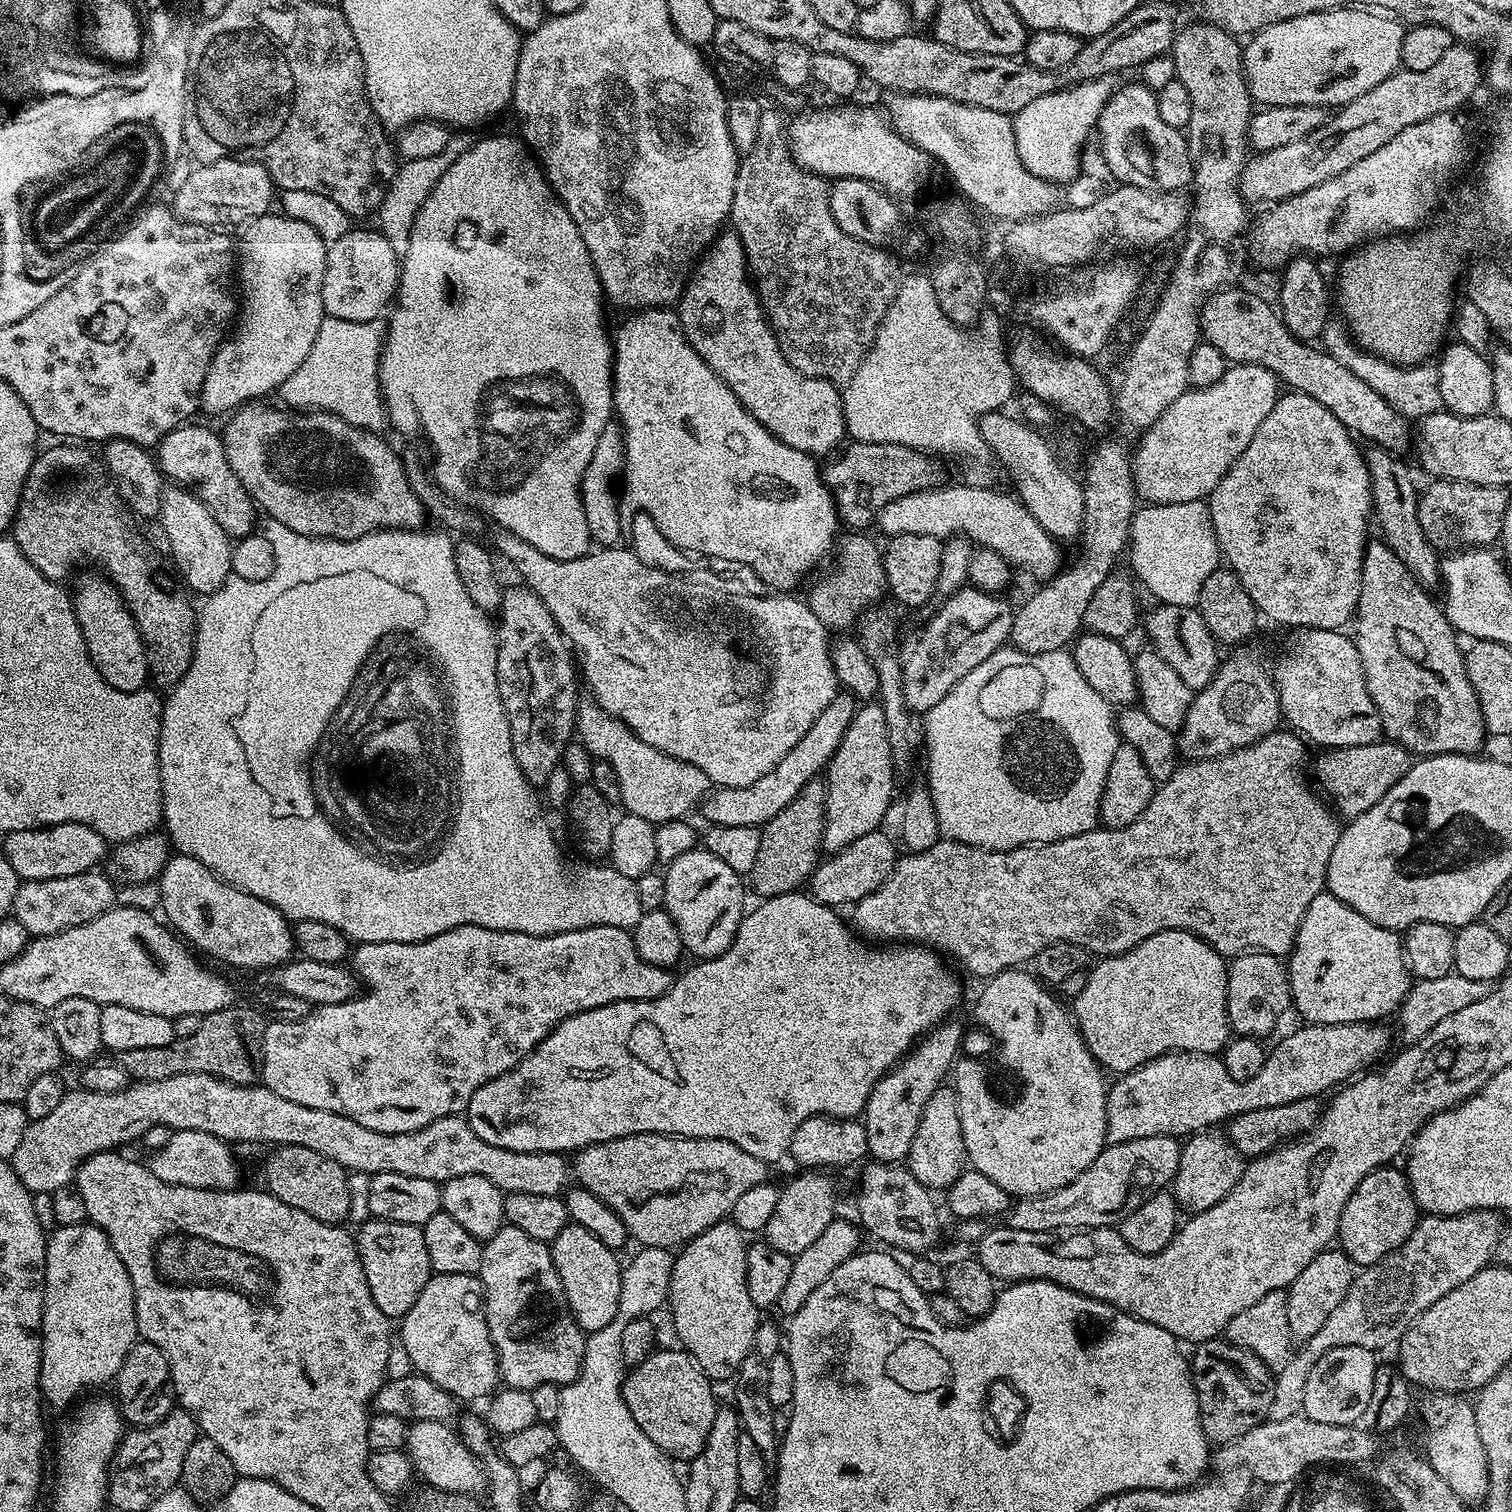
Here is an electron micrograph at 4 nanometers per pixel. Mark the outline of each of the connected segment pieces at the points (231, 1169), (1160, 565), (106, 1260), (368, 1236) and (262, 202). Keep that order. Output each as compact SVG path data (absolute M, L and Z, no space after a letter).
M173 1131L170 1142L166 1142L166 1146L162 1146L157 1152L151 1153L147 1165L154 1175L162 1178L162 1182L170 1182L174 1186L213 1188L227 1192L241 1187L240 1164L236 1161L232 1148L233 1145L229 1141L220 1140L209 1132Z
M1195 500L1141 507L1128 527L1126 560L1132 563L1135 579L1144 583L1159 603L1187 608L1196 606L1202 584L1222 560L1216 535L1212 533L1207 503Z
M85 1222L56 1226L47 1242L44 1313L40 1323L40 1391L47 1403L49 1400L54 1407L64 1408L67 1404L75 1405L87 1388L96 1388L107 1380L109 1383L118 1374L122 1362L126 1362L126 1354L138 1340L136 1299L122 1258L118 1258L107 1234L97 1224Z
M368 1218L360 1232L355 1233L355 1237L362 1270L366 1274L366 1282L378 1310L382 1310L382 1314L390 1318L403 1318L410 1306L418 1302L418 1294L422 1294L426 1282L434 1275L423 1227Z
M220 158L213 164L204 164L196 168L188 176L188 181L180 188L176 196L175 207L183 219L193 224L209 226L228 226L236 220L236 216L255 218L269 215L272 204L273 173L259 162L244 160L248 158Z

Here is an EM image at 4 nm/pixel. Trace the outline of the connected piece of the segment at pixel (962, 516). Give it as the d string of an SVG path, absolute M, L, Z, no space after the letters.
M955 482L949 488L933 486L921 492L911 492L902 498L898 498L881 508L878 513L878 525L885 532L885 537L901 536L902 534L926 534L934 536L943 542L950 536L963 534L973 545L981 548L989 548L1007 561L1013 569L1021 568L1029 572L1036 582L1048 582L1057 572L1061 571L1060 548L1061 545L1049 534L1042 530L1042 526L1030 514L1026 505L1021 504L1015 495L1007 496L1004 492L995 492L995 487L975 488L963 482Z

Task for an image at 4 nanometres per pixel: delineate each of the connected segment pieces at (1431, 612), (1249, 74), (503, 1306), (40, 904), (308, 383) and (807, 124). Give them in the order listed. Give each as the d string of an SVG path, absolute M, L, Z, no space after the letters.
M1380 538L1369 539L1364 546L1360 601L1354 617L1354 639L1366 688L1370 690L1370 698L1374 698L1383 735L1389 741L1402 744L1409 753L1421 757L1442 754L1470 756L1481 751L1486 737L1478 694L1466 674L1464 652L1456 629L1444 617L1443 607L1427 595L1431 596L1424 585L1413 578L1410 570L1406 570L1402 558L1394 554L1389 544Z
M1359 6L1336 8L1332 12L1302 14L1298 18L1266 26L1249 39L1252 40L1249 44L1243 45L1244 78L1252 89L1252 98L1257 105L1270 108L1322 106L1332 110L1374 90L1378 82L1386 82L1386 78L1398 71L1401 67L1400 55L1405 33L1405 25L1399 19Z
M502 1227L484 1244L484 1261L480 1272L488 1287L488 1333L492 1336L492 1345L496 1347L496 1357L500 1359L500 1380L509 1388L521 1390L531 1390L543 1384L563 1386L572 1383L580 1374L586 1336L564 1303L562 1282L552 1261L551 1247L545 1241L530 1238L530 1234L525 1234L523 1230Z
M100 870L86 872L83 876L26 880L16 890L12 916L22 922L22 926L26 926L29 937L58 934L67 928L82 926L102 913L109 912L117 903L115 887L117 885Z
M328 316L322 322L318 338L306 354L306 362L278 389L283 403L292 410L332 412L355 428L379 433L386 424L386 401L380 382L380 358L386 332L379 323L346 322Z
M844 102L844 103L841 103L841 104L844 104L844 105L841 106L841 108L824 108L824 109L821 110L821 112L804 112L804 111L801 111L799 114L796 114L796 115L801 114L801 116L794 117L793 120L792 120L792 125L790 125L789 128L788 128L788 140L789 141L787 140L787 143L790 145L791 159L793 161L795 161L795 163L799 164L800 167L804 169L804 171L813 173L813 174L821 177L821 178L858 178L859 180L865 180L866 182L870 182L871 184L875 184L877 188L882 189L883 192L888 193L888 195L893 197L893 198L901 198L900 196L916 196L916 195L918 195L919 192L923 190L924 183L926 183L927 180L928 180L928 175L930 175L931 172L932 172L932 166L934 167L933 158L928 156L927 153L923 152L922 149L919 149L918 146L912 145L911 142L906 141L906 140L903 139L903 137L899 136L899 134L897 134L896 131L893 130L893 128L891 128L886 123L885 117L883 115L881 115L881 117L880 117L879 114L876 113L877 109L875 107L872 107L872 106L860 107L859 105L857 105L856 103L853 103L853 102Z

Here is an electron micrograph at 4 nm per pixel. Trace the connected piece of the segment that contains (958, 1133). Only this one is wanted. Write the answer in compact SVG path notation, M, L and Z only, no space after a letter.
M941 1086L930 1098L918 1122L914 1142L910 1142L906 1167L914 1174L914 1178L918 1178L921 1186L929 1190L947 1190L966 1170L964 1139L955 1087Z

